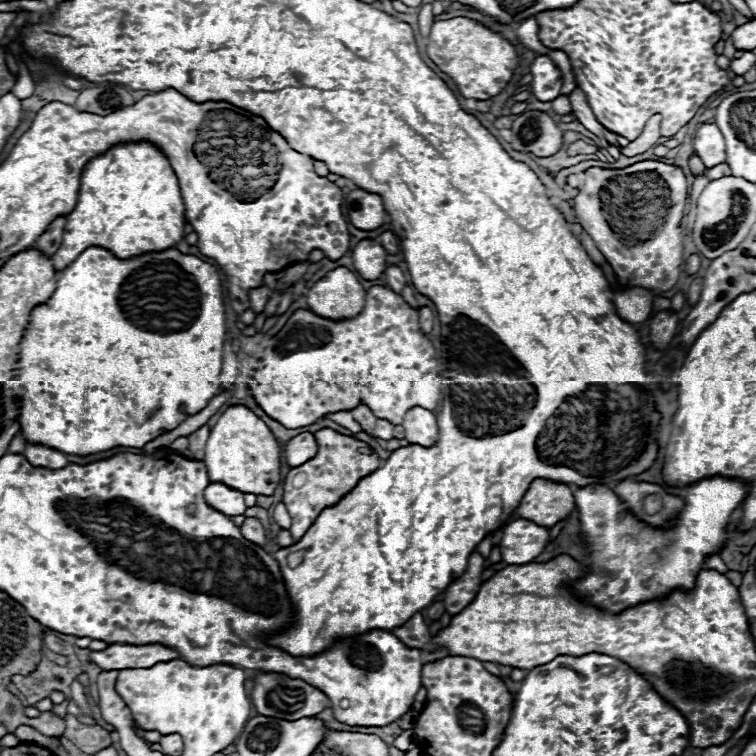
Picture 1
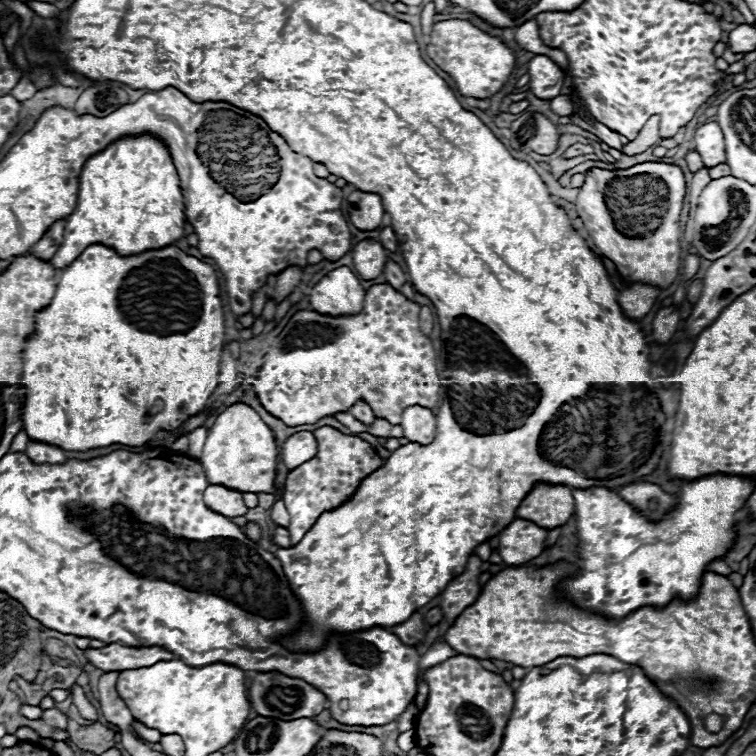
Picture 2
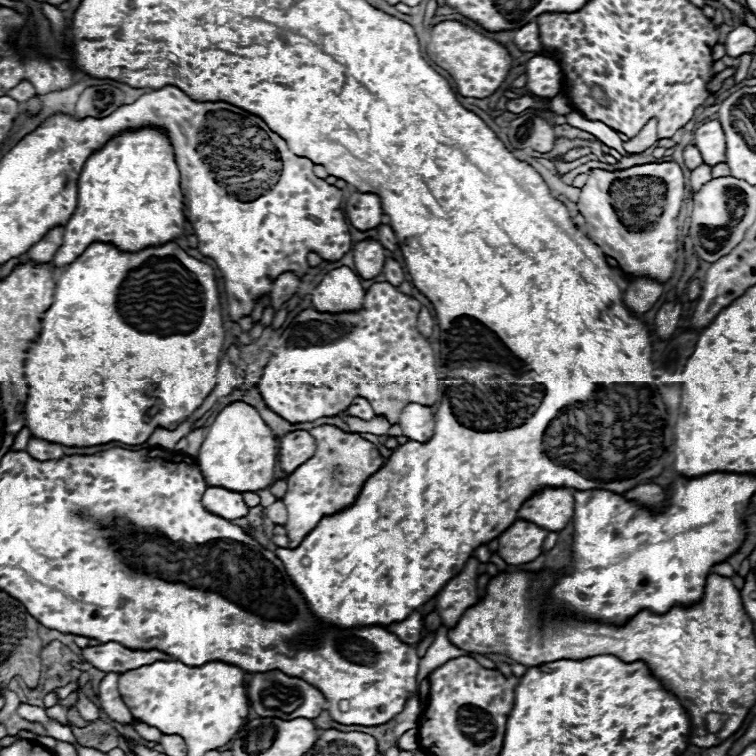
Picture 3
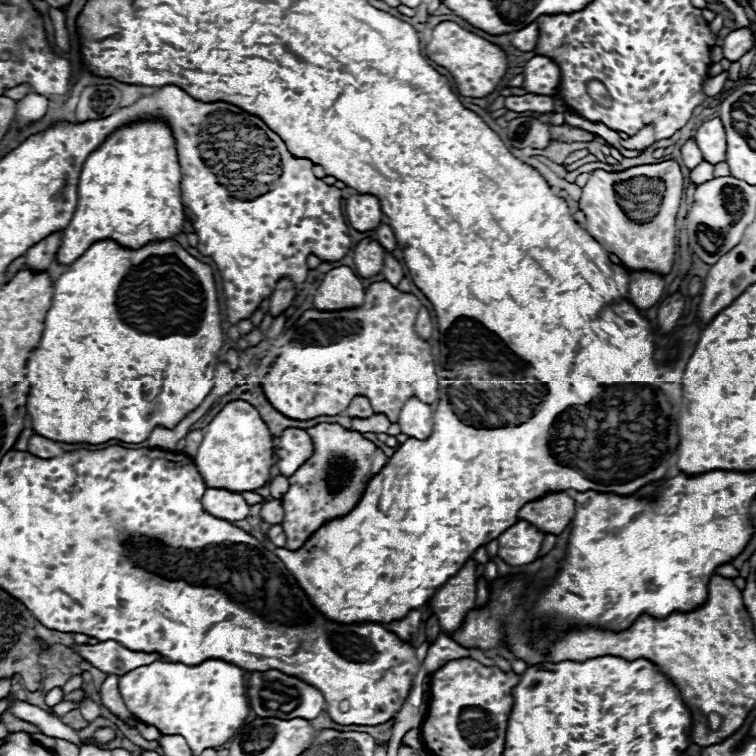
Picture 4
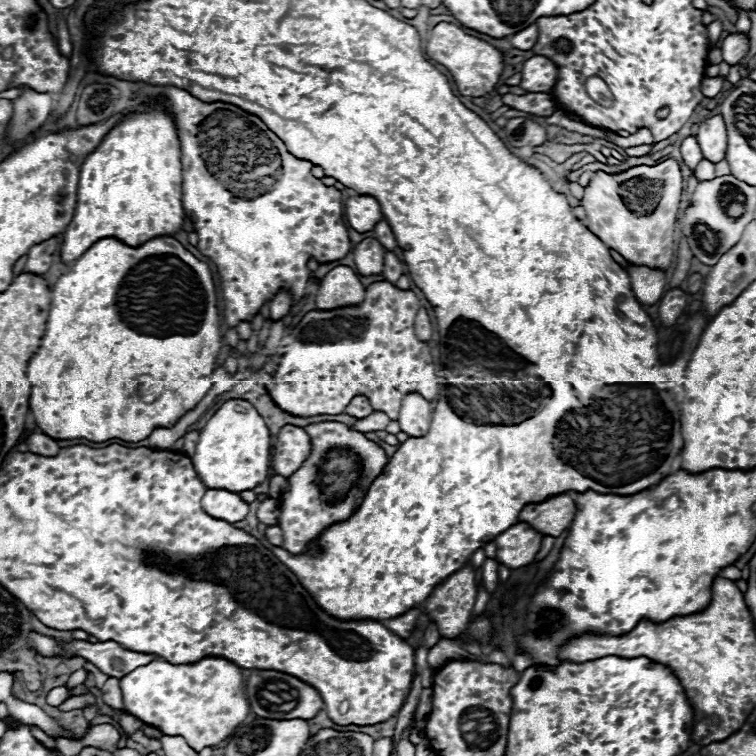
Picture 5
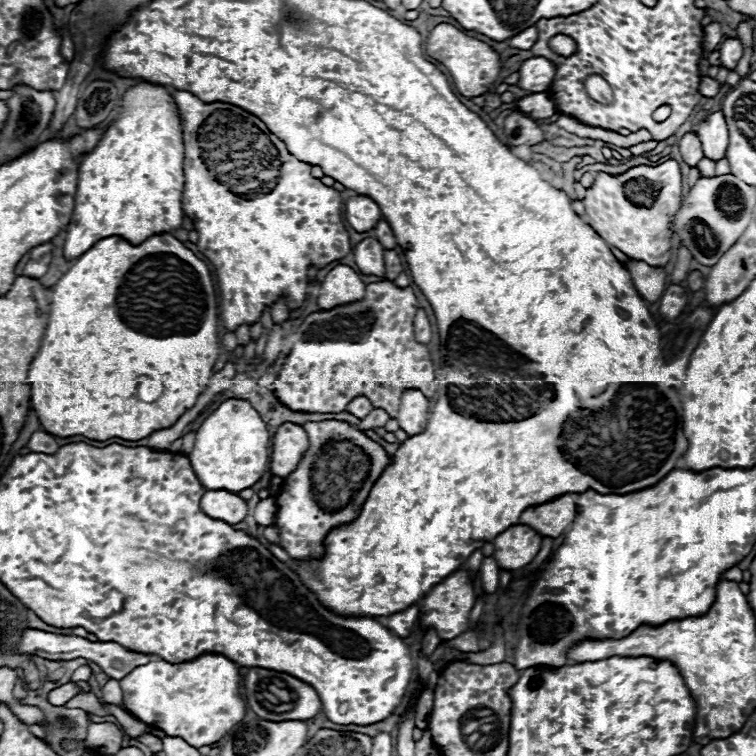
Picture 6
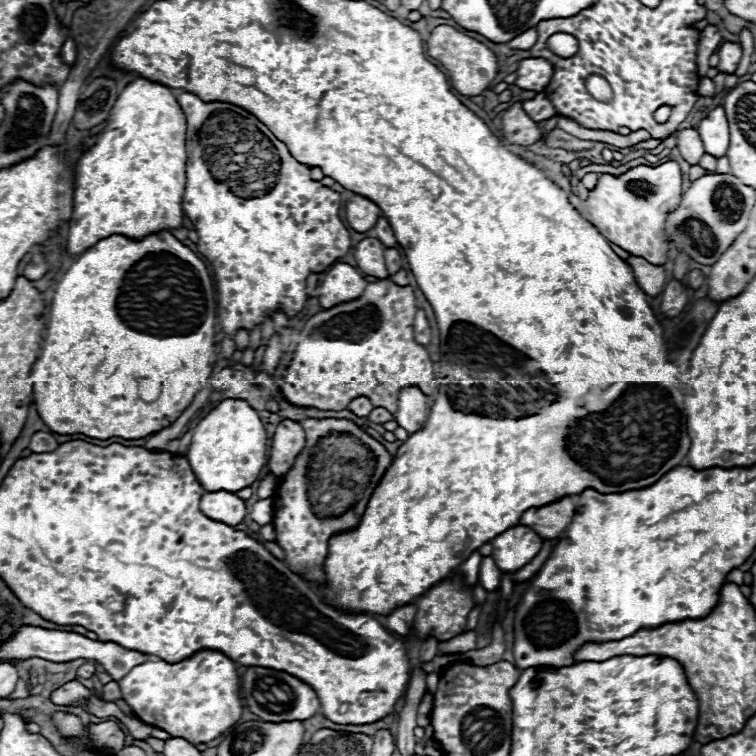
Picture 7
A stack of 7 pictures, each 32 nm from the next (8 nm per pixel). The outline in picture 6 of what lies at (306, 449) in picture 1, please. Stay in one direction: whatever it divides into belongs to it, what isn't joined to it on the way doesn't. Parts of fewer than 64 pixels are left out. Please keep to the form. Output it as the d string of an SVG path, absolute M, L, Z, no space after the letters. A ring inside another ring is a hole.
M284 422L272 438L270 472L274 476L286 478L302 458L308 448L308 436L300 424Z

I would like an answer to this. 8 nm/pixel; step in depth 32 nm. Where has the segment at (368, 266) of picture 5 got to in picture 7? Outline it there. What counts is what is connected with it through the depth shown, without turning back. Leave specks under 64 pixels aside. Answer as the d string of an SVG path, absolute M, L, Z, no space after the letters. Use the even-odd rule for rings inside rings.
M364 238L354 248L356 266L366 276L388 278L388 268L384 262L384 244L378 238Z

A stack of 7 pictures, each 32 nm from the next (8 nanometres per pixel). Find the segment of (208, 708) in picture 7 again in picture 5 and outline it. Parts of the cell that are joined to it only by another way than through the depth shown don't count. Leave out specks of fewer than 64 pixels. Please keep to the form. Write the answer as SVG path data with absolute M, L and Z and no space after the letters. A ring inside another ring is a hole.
M206 656L194 664L170 664L166 660L152 660L146 666L138 666L130 674L120 678L120 690L124 696L124 708L144 724L158 728L168 736L182 736L190 748L200 752L204 746L218 746L246 716L248 700L244 698L242 670L226 658Z

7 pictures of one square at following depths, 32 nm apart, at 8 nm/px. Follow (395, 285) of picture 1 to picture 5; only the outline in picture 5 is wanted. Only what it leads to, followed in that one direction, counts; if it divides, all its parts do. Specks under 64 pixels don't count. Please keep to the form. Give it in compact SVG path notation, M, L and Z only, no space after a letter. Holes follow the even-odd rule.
M386 252L384 254L384 278L392 284L396 284L396 280L404 274L404 264L398 260L398 256L394 252Z

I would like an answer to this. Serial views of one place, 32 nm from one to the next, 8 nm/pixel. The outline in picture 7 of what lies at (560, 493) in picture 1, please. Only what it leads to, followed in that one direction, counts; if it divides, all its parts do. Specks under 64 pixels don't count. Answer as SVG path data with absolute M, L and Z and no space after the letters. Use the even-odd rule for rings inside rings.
M566 496L558 502L552 502L540 508L528 508L522 514L520 524L530 526L544 540L552 540L552 538L560 538L560 534L566 530L572 518L574 518L574 504Z

